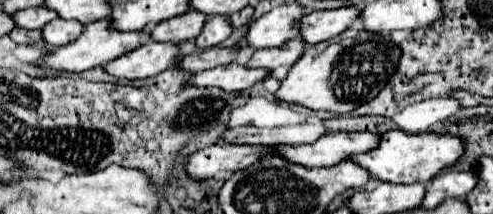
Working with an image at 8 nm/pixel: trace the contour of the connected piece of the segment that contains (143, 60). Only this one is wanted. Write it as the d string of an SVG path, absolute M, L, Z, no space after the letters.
M152 39L138 51L130 51L106 63L104 69L120 79L146 79L170 69L178 61L178 55L180 47L176 43L160 43Z

